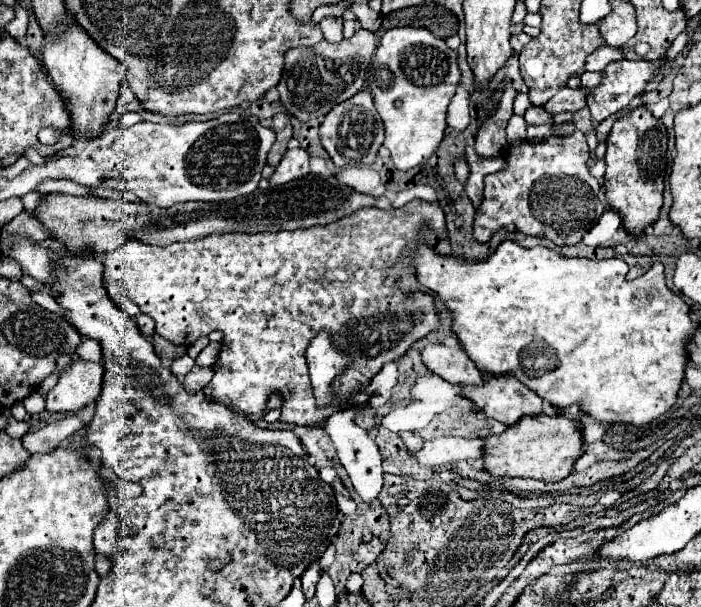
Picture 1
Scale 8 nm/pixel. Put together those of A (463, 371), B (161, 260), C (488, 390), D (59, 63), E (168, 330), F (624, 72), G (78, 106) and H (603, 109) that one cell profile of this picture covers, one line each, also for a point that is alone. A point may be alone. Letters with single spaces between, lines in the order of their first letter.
A
B E
C
D G
F H

